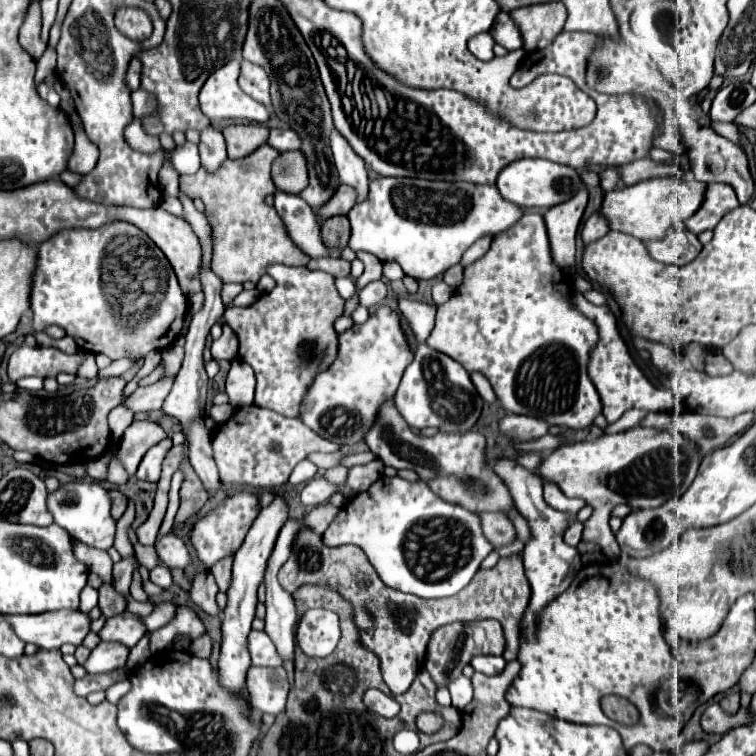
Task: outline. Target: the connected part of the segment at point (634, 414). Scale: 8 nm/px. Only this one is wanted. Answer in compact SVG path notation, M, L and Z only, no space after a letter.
M631 410L631 412L623 414L623 416L621 416L617 422L609 424L609 426L605 428L605 434L617 434L617 432L625 432L625 430L631 430L631 428L635 428L635 426L641 422L641 418L643 418L645 414L647 414L647 412Z

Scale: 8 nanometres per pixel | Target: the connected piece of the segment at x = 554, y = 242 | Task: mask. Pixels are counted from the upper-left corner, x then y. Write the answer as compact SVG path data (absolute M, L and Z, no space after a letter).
M579 190L571 200L549 208L543 216L547 220L547 234L551 236L551 252L555 252L555 258L563 268L575 264L575 236L585 206L587 192Z

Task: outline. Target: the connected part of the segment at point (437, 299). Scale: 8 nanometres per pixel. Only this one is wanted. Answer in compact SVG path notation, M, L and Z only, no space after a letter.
M437 280L435 284L433 284L433 302L439 306L439 304L443 304L443 302L447 302L449 298L451 298L451 288L443 282L443 280Z

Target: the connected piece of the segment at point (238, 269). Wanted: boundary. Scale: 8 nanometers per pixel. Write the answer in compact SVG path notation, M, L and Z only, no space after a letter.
M263 146L259 148L259 152L247 156L247 160L227 160L227 164L223 164L223 168L219 168L219 172L209 174L203 172L203 168L193 174L193 176L181 176L179 184L181 190L185 194L189 194L191 198L201 198L205 202L205 210L207 216L211 218L211 222L215 224L215 248L213 248L213 268L215 272L219 272L219 276L225 282L259 282L259 278L265 274L265 266L271 262L279 262L279 264L287 264L287 266L307 266L307 262L311 260L289 236L283 220L275 214L273 208L265 206L265 196L273 194L277 188L273 184L271 178L271 166L273 162L279 158L281 152L277 152L271 146Z

